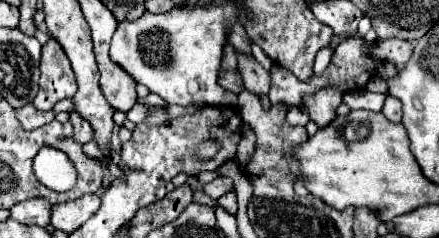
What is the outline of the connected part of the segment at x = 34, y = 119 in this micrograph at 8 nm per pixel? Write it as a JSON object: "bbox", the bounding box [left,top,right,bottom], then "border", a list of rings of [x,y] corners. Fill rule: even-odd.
{"bbox":[16,104,54,130],"border":[[[28,104],[24,108],[18,108],[16,110],[16,118],[20,120],[20,124],[26,128],[26,130],[34,130],[34,128],[40,128],[48,122],[54,120],[54,112],[42,112],[38,108],[34,108],[34,104]]]}

